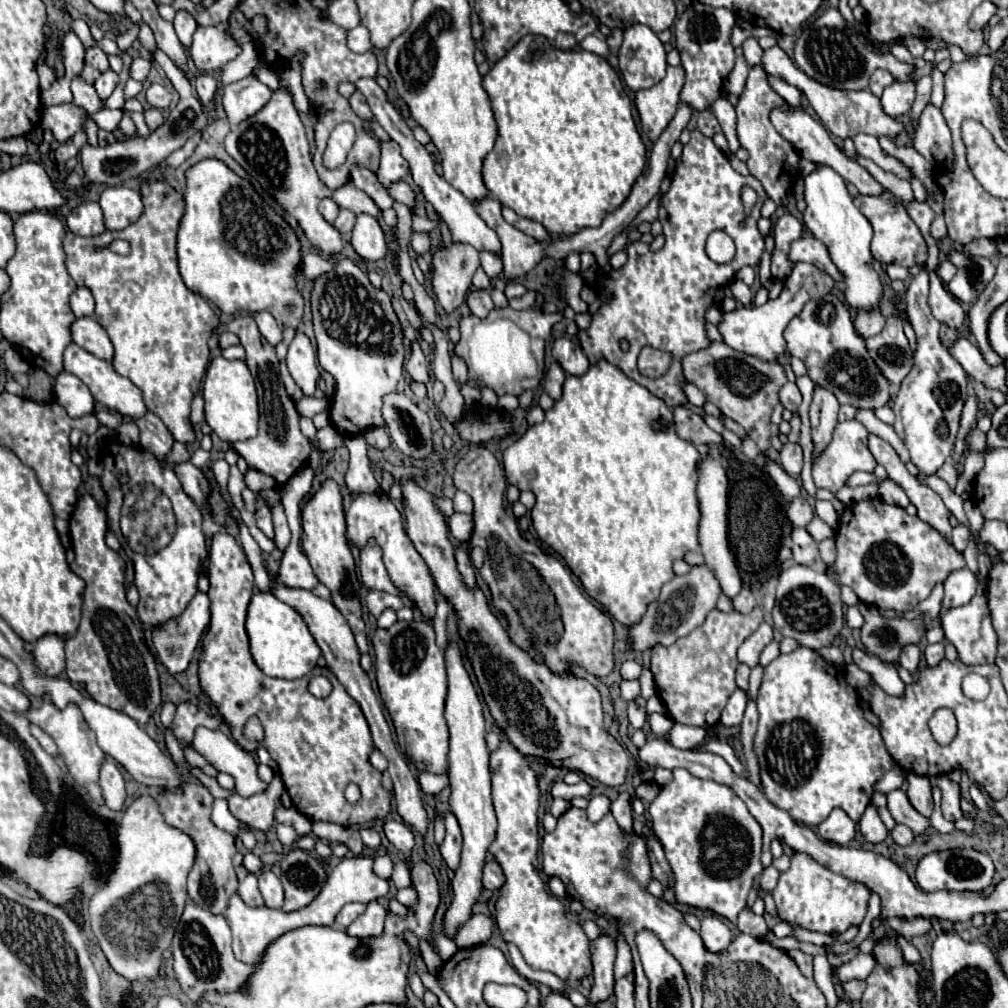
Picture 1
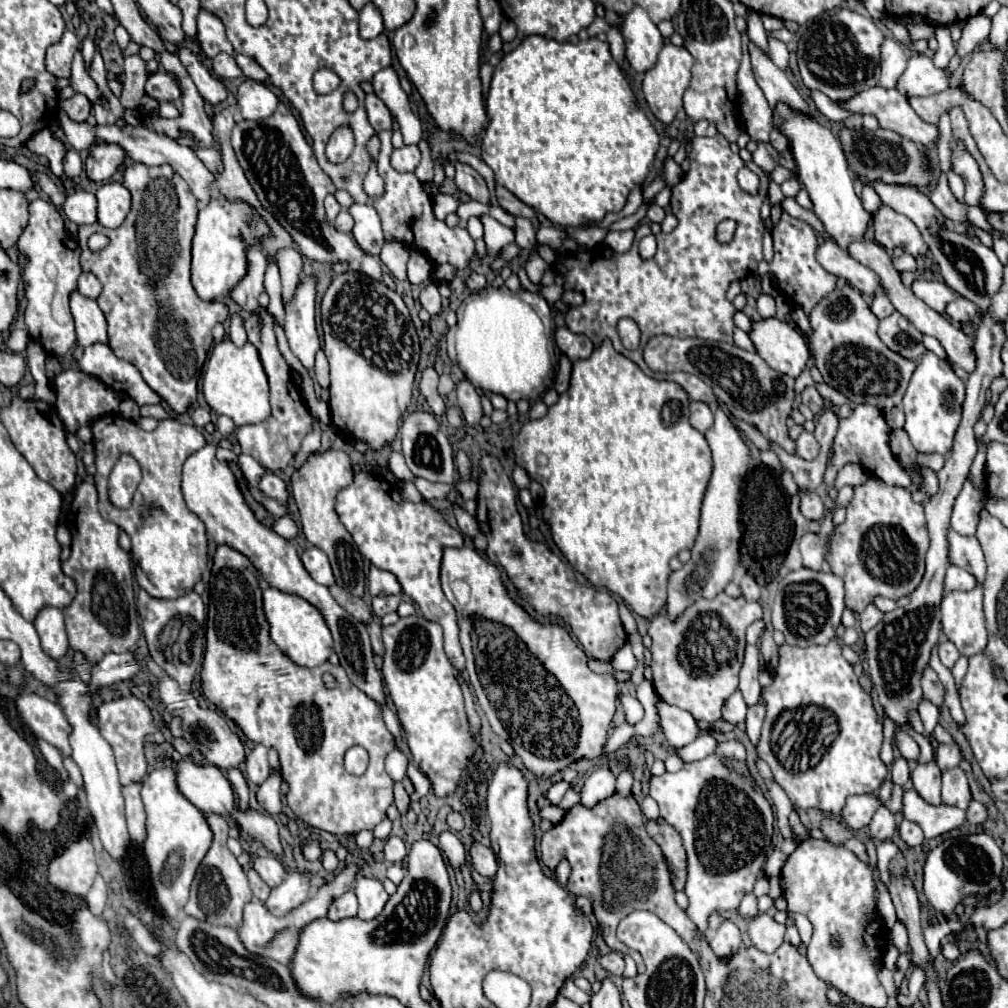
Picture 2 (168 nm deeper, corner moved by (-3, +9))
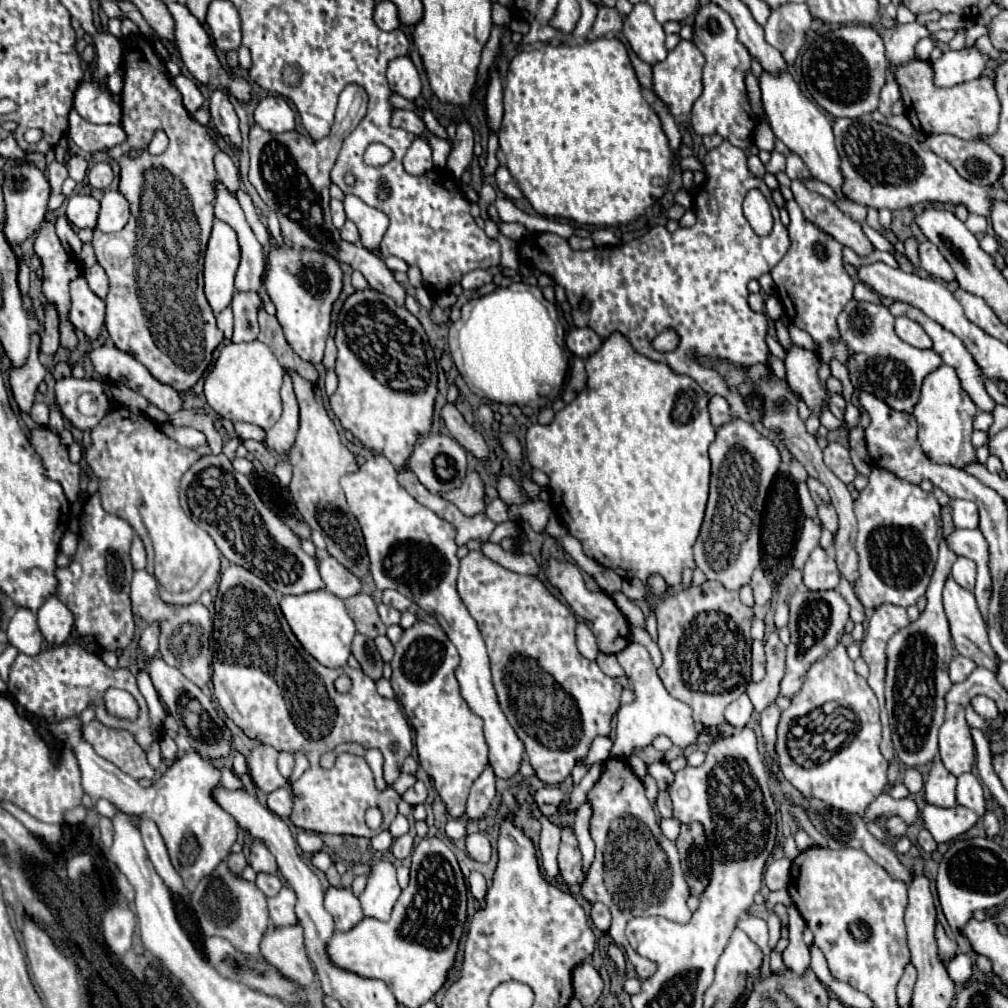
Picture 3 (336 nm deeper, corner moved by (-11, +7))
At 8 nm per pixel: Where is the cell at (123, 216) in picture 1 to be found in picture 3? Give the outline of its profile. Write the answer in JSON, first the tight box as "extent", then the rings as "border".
{"extent":[97,191,129,233],"border":[[[105,191],[101,199],[101,211],[97,217],[97,229],[103,233],[115,233],[125,227],[129,219],[129,203],[119,191]]]}

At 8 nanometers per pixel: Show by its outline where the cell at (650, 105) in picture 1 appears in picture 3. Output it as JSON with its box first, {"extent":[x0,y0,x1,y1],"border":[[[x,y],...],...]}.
{"extent":[653,39,705,117],"border":[[[681,39],[679,45],[673,51],[669,51],[665,61],[653,65],[653,91],[675,117],[687,115],[691,111],[695,99],[701,95],[703,65],[705,65],[703,53],[697,49],[697,45],[693,41],[685,41],[685,39]]]}

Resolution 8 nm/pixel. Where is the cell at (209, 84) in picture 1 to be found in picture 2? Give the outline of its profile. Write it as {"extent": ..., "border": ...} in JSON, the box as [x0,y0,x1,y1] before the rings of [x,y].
{"extent":[213,53,243,79],"border":[[[219,53],[219,55],[213,59],[213,75],[219,77],[219,79],[231,79],[231,77],[241,77],[243,71],[241,71],[241,67],[237,65],[235,57],[225,55],[225,53]]]}

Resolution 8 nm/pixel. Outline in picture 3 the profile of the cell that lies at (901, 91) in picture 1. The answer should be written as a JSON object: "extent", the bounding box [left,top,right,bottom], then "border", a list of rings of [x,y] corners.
{"extent":[931,45,989,87],"border":[[[975,45],[971,49],[963,47],[959,51],[947,49],[937,61],[931,61],[935,73],[935,85],[953,87],[971,79],[981,77],[989,57],[983,55]]]}

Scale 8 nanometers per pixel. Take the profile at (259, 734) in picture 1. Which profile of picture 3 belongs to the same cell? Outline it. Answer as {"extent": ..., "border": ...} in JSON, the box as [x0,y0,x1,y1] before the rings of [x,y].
{"extent":[279,753,293,779],"border":[[[279,753],[279,773],[289,779],[293,773],[293,755],[291,753]]]}

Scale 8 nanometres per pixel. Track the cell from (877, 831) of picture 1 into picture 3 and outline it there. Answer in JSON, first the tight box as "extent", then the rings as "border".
{"extent":[885,817,907,837],"border":[[[889,817],[885,827],[887,827],[887,833],[889,833],[891,837],[903,837],[905,831],[907,831],[907,825],[905,825],[903,819],[899,819],[899,817]]]}

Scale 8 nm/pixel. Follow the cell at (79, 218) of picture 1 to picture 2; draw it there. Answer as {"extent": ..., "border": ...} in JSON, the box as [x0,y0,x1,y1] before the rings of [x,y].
{"extent":[65,191,97,225],"border":[[[77,191],[67,197],[65,201],[65,215],[69,221],[83,225],[83,223],[95,223],[97,221],[97,199],[95,193],[89,191]]]}

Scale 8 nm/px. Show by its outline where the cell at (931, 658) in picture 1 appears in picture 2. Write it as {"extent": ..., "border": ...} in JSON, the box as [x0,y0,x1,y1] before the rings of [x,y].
{"extent":[939,641,959,669],"border":[[[943,641],[943,643],[939,645],[939,659],[941,659],[941,663],[943,663],[945,667],[951,669],[951,667],[955,665],[957,657],[959,657],[959,651],[955,649],[955,645],[953,645],[951,641]]]}

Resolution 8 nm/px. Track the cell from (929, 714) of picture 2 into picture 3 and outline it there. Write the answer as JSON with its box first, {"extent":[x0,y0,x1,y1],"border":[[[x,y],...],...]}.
{"extent":[925,759,955,807],"border":[[[939,759],[933,761],[929,771],[929,779],[925,783],[925,799],[937,807],[955,807],[955,775],[951,775]]]}

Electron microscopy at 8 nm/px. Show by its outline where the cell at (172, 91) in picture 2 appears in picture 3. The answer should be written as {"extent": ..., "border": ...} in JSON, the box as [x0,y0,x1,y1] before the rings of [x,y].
{"extent":[173,75,205,113],"border":[[[185,75],[175,77],[173,83],[183,93],[183,105],[189,109],[189,113],[195,113],[203,105],[203,101],[205,101],[201,91],[199,91],[199,87],[191,79],[187,79]]]}

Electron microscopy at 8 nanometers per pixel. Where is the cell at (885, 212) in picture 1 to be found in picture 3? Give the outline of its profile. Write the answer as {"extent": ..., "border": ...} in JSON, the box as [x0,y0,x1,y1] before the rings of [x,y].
{"extent":[919,241,955,283],"border":[[[923,241],[923,243],[919,245],[919,255],[921,255],[921,265],[923,265],[923,269],[925,269],[931,277],[943,279],[943,281],[947,281],[947,283],[953,281],[955,275],[953,275],[951,265],[947,263],[947,259],[939,253],[939,249],[937,249],[931,241]]]}

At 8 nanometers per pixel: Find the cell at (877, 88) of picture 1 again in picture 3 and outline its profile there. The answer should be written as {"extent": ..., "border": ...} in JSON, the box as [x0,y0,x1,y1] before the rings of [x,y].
{"extent":[881,21,929,75],"border":[[[913,21],[913,23],[897,23],[891,29],[883,29],[881,37],[887,49],[887,61],[889,61],[887,71],[889,75],[893,75],[897,65],[909,63],[911,59],[915,59],[917,41],[923,37],[929,37],[929,31],[917,21]]]}

